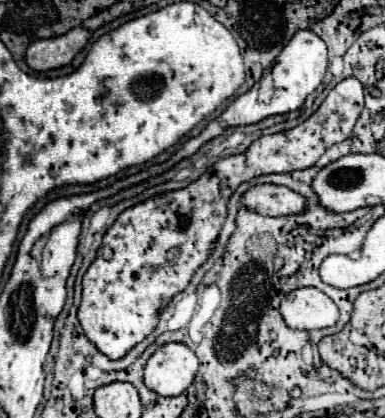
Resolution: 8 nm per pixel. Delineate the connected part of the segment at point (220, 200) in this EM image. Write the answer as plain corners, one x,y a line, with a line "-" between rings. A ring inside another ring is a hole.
347,77
339,81
333,91
325,97
321,107
303,123
289,131
263,135
257,141
249,145
249,149
241,155
223,157
217,163
213,163
197,181
189,183
183,189
169,191
165,195
159,195
155,199
147,199
143,203
137,203
129,209
125,209
115,223
107,229
103,243
97,251
95,261
89,265
87,273
83,275
83,299
79,305
79,323
85,331
85,335
99,347
101,353
105,353
109,359
123,357
131,347
141,343
157,325
159,309
171,301
173,295
181,293
195,269
203,265
211,253
211,247
223,227
225,215
227,215
227,199
229,195
243,183
259,175
267,173
287,173
295,169
307,169
315,165
315,161
325,153
327,147
345,141
351,137
355,121
359,119
363,111
363,85
355,77

